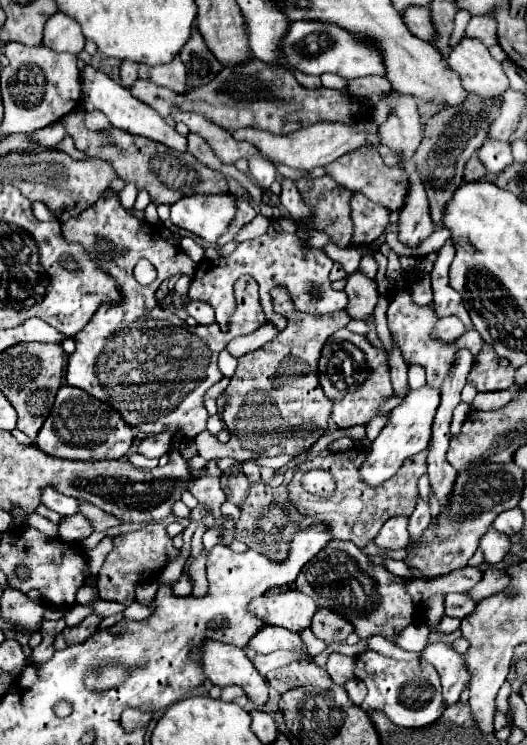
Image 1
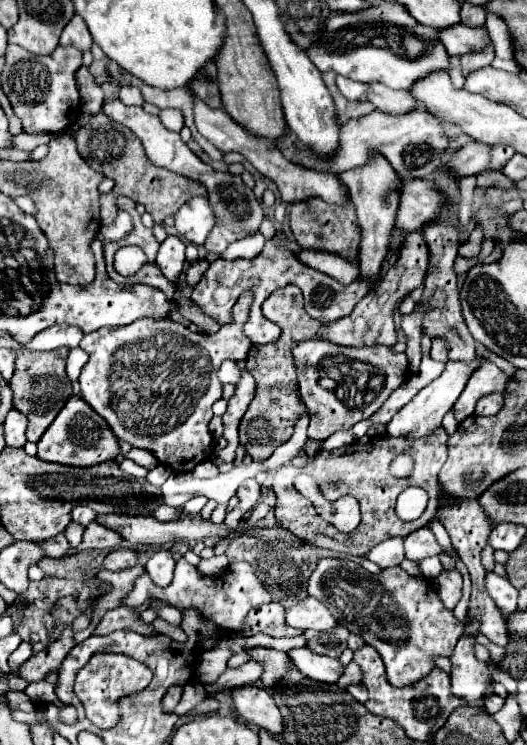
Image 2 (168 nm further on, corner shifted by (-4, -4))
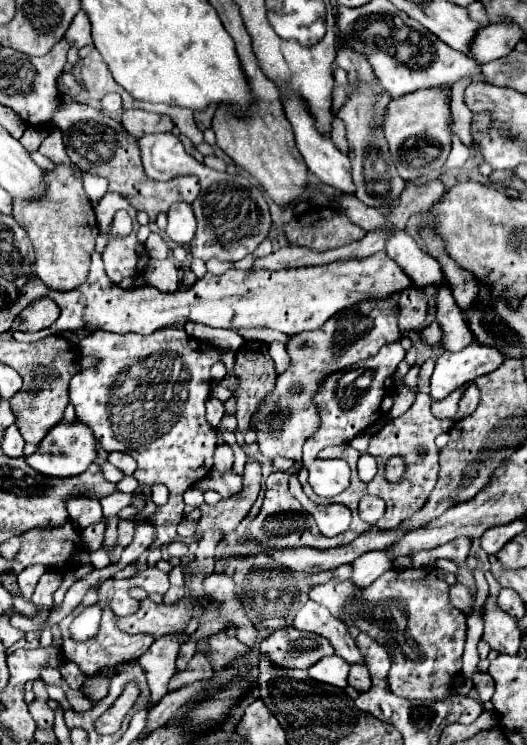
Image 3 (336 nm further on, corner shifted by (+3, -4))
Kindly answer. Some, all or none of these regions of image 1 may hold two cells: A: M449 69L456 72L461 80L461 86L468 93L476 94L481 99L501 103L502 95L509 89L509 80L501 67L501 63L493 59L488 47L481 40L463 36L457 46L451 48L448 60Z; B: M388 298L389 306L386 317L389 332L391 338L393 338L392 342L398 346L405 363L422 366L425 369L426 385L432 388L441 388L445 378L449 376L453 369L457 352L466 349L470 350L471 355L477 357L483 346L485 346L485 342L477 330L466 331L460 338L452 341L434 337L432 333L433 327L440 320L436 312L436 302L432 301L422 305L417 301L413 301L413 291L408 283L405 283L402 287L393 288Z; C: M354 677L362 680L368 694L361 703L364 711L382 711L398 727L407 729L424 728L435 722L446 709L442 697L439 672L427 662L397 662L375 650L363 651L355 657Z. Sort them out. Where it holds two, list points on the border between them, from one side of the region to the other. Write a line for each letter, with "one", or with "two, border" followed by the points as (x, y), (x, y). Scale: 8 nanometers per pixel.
A: one
B: one
C: one

